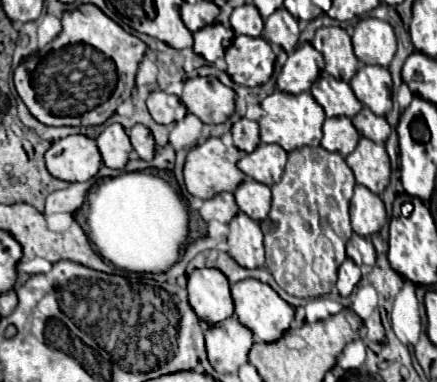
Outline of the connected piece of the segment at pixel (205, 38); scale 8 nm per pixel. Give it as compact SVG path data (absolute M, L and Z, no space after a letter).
M219 22L203 26L203 30L195 32L195 44L193 50L201 54L209 64L213 64L217 58L225 54L225 50L231 46L235 38L235 32Z

